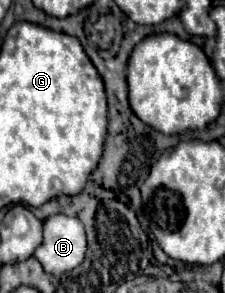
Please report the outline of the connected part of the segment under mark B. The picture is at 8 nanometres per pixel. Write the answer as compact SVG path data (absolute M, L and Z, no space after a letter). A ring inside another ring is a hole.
M54 214L43 222L43 242L34 256L46 272L62 274L76 268L86 254L86 232L78 218Z

